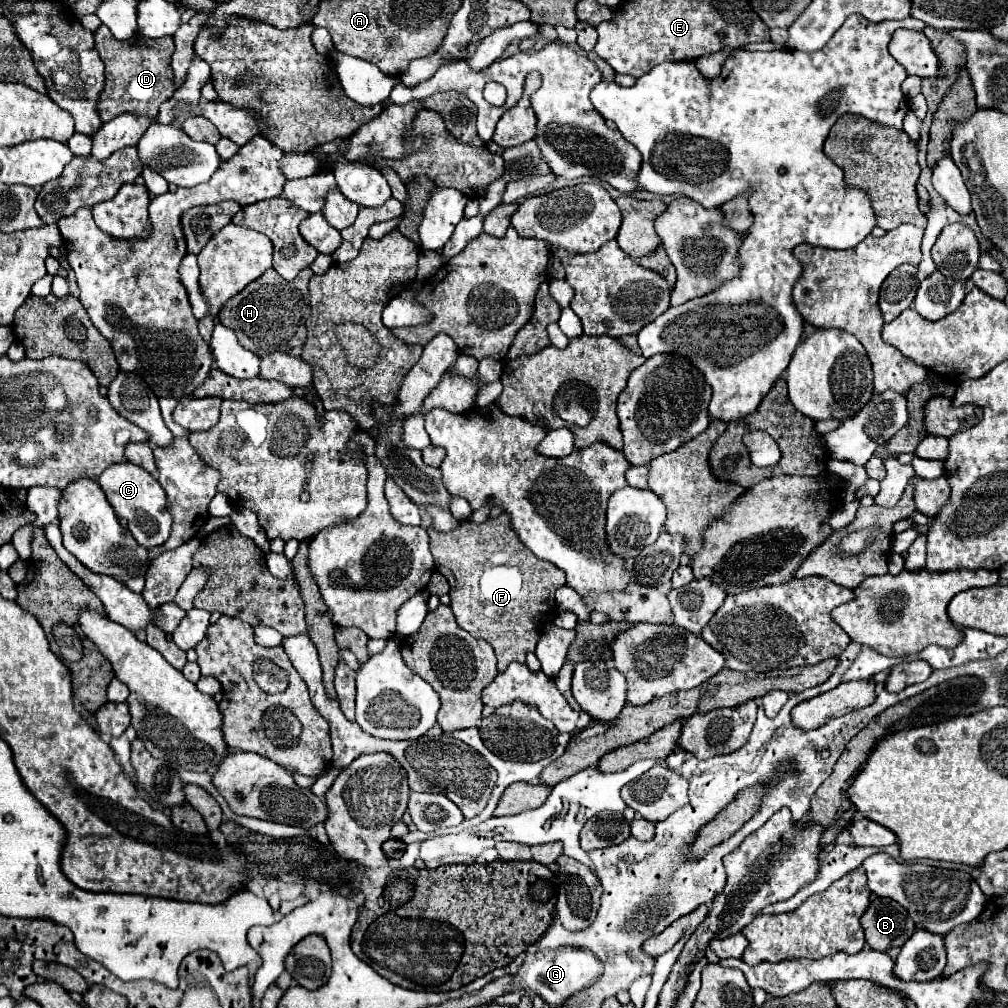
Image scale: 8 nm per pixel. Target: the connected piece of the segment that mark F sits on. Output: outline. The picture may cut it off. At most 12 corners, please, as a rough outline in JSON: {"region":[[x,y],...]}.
{"region":[[507,513],[433,525],[459,627],[525,663],[565,573]]}

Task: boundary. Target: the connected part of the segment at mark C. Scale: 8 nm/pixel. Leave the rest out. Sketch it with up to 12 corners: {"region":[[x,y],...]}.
{"region":[[125,461],[97,483],[139,545],[169,539],[173,517],[153,475]]}

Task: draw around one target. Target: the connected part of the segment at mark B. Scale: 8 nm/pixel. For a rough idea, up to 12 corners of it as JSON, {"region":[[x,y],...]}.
{"region":[[883,897],[861,917],[875,951],[901,947],[915,931],[907,911]]}

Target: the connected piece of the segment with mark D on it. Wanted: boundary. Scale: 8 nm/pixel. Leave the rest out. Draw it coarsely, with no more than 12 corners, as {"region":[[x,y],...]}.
{"region":[[101,25],[103,123],[155,117],[175,93],[173,37],[119,41]]}

